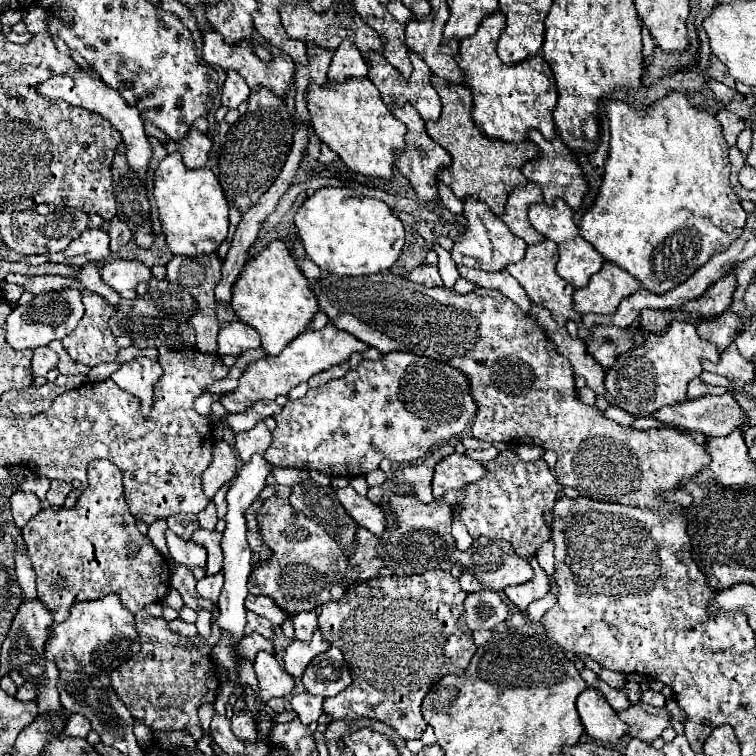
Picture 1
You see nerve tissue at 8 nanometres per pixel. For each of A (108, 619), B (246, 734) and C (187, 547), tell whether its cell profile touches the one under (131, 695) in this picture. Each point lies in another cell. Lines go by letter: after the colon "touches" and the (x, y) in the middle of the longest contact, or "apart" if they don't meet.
A: touches (137, 651)
B: apart
C: apart

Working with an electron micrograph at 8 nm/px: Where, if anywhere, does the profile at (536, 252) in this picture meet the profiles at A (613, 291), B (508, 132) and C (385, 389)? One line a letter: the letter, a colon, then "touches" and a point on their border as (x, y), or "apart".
A: touches (574, 304)
B: apart
C: apart

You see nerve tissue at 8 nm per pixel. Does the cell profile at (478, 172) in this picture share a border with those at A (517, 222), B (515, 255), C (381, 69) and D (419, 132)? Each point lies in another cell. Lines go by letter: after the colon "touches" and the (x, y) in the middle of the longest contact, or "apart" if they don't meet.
A: touches (508, 196)
B: touches (485, 204)
C: touches (439, 100)
D: touches (442, 147)

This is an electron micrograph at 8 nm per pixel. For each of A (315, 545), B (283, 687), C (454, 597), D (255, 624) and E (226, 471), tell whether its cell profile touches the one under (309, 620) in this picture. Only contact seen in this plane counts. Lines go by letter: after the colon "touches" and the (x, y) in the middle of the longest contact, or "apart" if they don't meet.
A: touches (304, 611)
B: apart
C: touches (317, 620)
D: apart
E: apart

